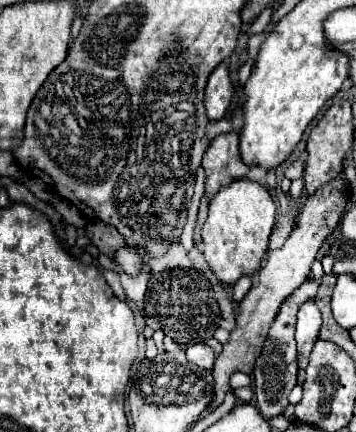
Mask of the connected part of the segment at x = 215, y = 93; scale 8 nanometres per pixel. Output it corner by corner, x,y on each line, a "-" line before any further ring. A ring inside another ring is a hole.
220,63
208,77
206,83
206,93
204,93
204,107
206,107
206,115
208,119
222,119
228,111
230,99
232,99
234,87
228,75
228,67
224,63

